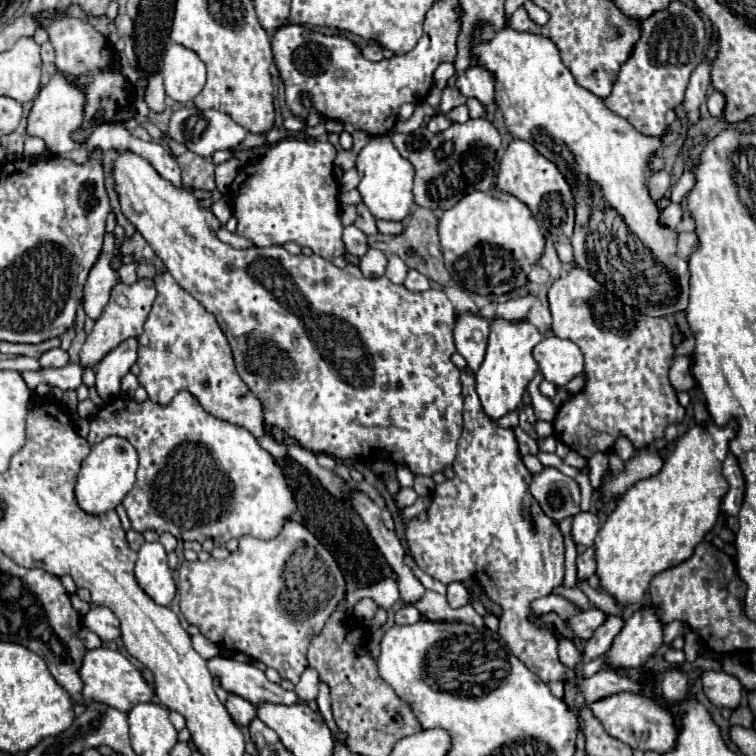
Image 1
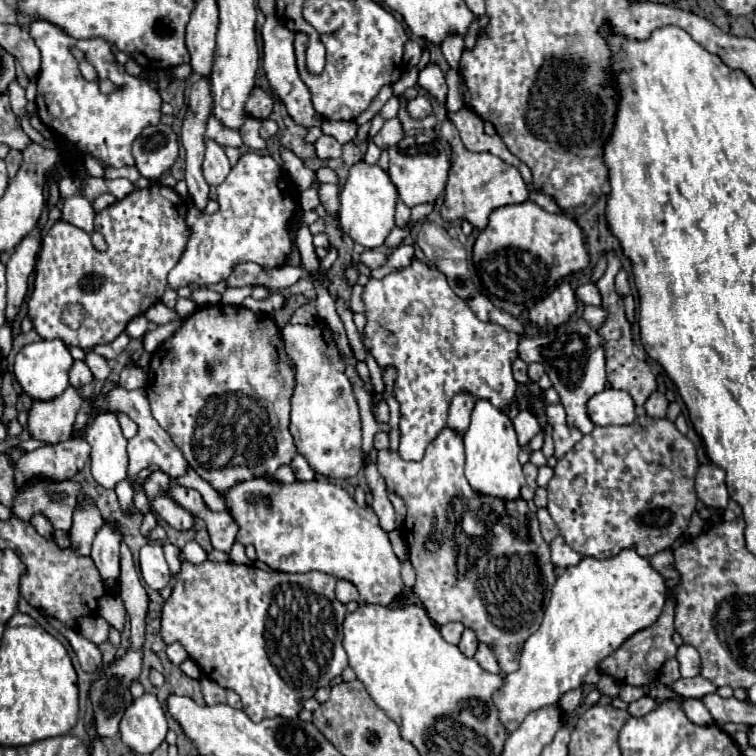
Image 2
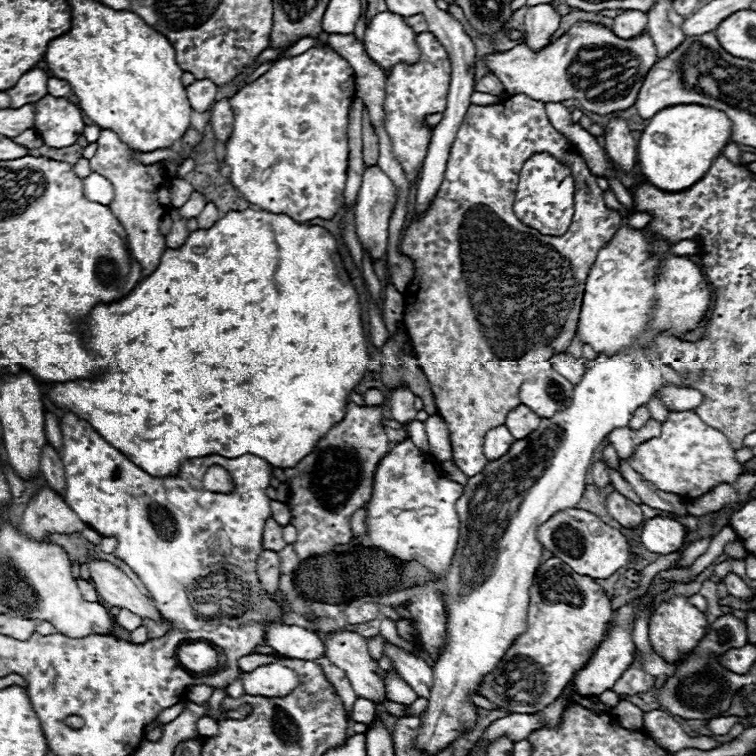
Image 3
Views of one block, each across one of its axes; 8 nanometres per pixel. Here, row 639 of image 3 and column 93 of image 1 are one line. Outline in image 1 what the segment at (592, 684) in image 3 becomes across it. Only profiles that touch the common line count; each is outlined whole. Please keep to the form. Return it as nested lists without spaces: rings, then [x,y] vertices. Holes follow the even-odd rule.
[[[92,606],[92,610],[84,616],[84,624],[96,632],[102,642],[112,642],[120,636],[120,622],[110,608]]]

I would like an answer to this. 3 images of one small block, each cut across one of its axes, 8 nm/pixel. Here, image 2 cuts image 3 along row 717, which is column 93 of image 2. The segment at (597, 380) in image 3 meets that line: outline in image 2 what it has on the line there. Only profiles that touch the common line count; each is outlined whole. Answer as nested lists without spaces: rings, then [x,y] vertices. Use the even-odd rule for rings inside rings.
[[[102,414],[92,420],[92,426],[86,430],[86,440],[92,446],[92,476],[94,480],[114,490],[118,482],[126,480],[128,456],[126,456],[126,438],[118,426],[114,414]]]

